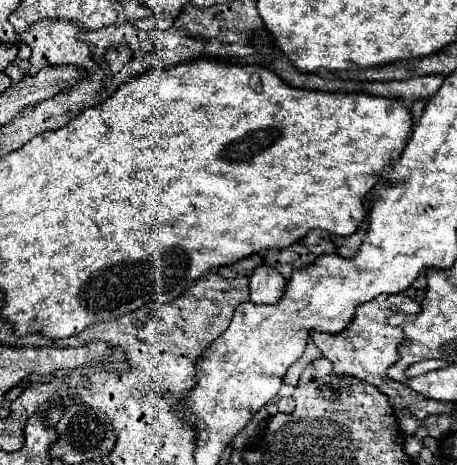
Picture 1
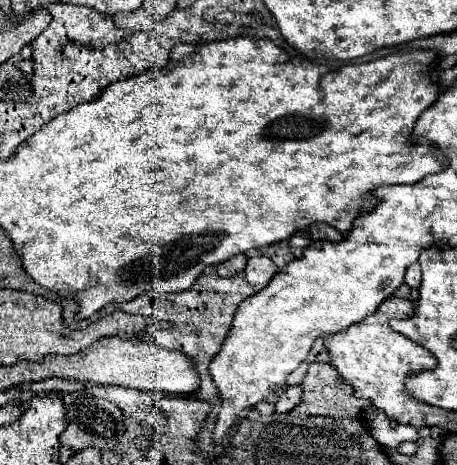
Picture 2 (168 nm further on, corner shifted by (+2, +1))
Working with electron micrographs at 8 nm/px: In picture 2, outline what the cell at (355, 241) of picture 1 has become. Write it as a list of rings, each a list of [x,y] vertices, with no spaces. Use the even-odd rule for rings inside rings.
[[[328,224],[310,226],[310,234],[312,234],[312,240],[328,240],[328,242],[342,242],[344,240],[344,236]]]

